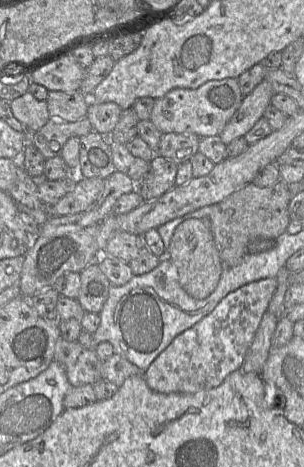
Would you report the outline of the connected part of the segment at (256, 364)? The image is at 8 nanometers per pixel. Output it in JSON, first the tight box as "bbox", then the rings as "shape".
{"bbox":[240,311,278,373],"shape":[[[269,311],[265,312],[240,370],[246,373],[261,373],[272,348],[271,340],[278,321],[276,315]]]}

